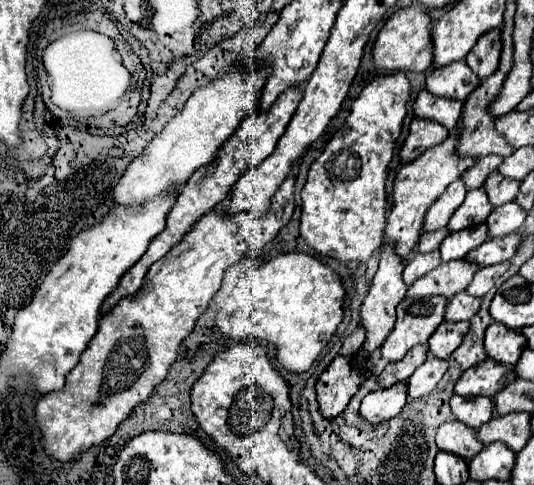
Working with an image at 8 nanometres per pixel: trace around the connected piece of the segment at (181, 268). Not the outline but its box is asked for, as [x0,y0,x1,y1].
[37,158,301,460]

